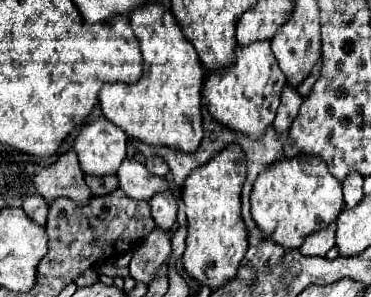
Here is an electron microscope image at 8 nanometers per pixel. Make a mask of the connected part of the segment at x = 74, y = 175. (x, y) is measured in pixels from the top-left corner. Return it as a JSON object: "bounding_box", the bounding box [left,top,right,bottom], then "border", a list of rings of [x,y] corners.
{"bounding_box":[33,151,93,205],"border":[[[75,151],[61,155],[57,159],[57,163],[39,171],[37,179],[33,179],[33,183],[37,187],[37,193],[49,205],[59,197],[67,197],[79,205],[85,205],[93,197],[91,189],[85,183],[85,175],[81,173]]]}

